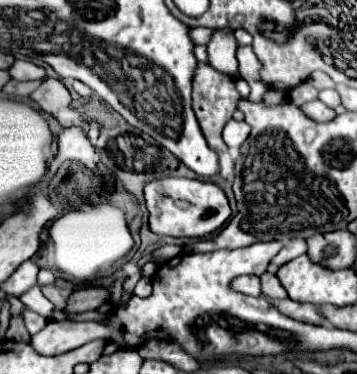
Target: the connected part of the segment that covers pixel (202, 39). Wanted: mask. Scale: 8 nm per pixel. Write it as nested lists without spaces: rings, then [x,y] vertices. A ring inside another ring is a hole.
[[[192,28],[192,40],[194,40],[196,44],[206,46],[206,44],[210,42],[210,38],[212,38],[212,32],[214,32],[214,30],[210,30],[210,28]]]

